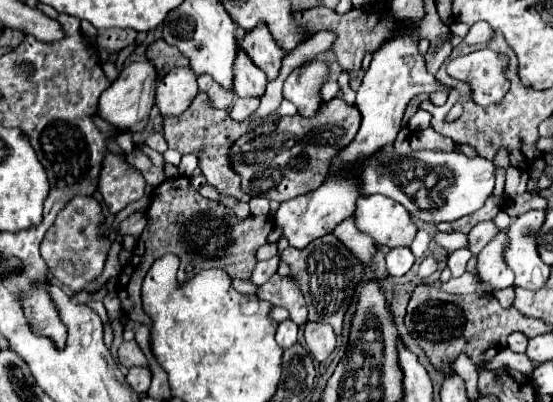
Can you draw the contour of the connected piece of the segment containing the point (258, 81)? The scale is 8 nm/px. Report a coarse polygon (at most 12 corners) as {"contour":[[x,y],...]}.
{"contour":[[235,26],[233,90],[263,96],[267,76],[241,48],[245,30]]}

